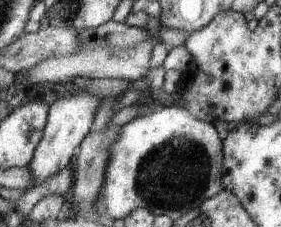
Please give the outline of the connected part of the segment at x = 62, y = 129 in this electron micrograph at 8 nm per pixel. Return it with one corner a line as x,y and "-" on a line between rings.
80,89
75,95
66,95
49,107
44,138
38,143
36,154
29,164
30,171
34,173
34,185
45,183
52,175
57,175
58,171
72,165
76,157
76,149
94,129
94,116
101,103
102,100
97,96

